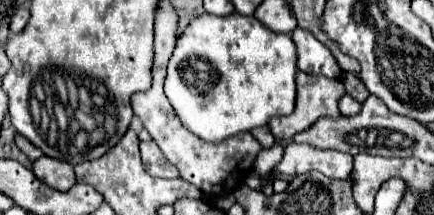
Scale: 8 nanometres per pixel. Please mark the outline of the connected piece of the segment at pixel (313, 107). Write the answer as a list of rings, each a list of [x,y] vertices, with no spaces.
[[[298,71],[296,73],[296,85],[298,85],[298,99],[296,99],[294,113],[288,117],[274,117],[268,123],[276,141],[292,139],[296,133],[304,131],[306,127],[312,127],[320,117],[334,117],[336,119],[340,115],[338,101],[344,95],[344,83],[340,79],[326,79],[324,75],[308,75],[308,73]]]

